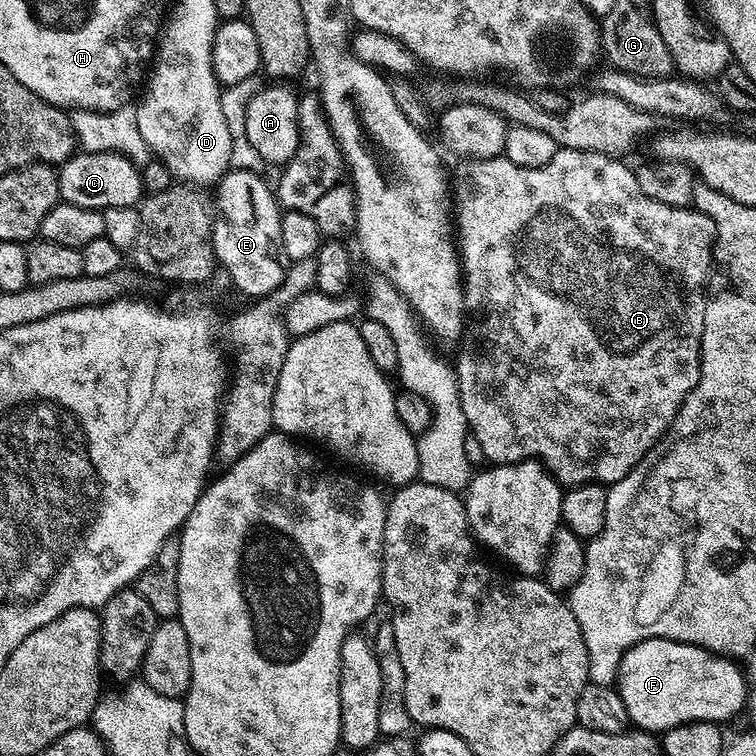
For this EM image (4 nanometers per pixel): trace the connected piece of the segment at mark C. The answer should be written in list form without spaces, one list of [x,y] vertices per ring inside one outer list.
[[[77,151],[59,165],[60,199],[65,204],[106,209],[110,206],[136,206],[145,195],[142,172],[121,152]]]

